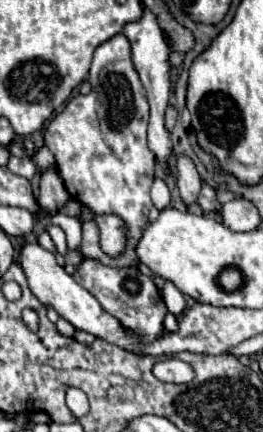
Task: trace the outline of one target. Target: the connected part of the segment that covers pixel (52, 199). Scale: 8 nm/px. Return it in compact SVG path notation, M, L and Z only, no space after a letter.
M45 170L41 172L41 192L39 192L39 204L53 212L55 208L63 206L71 196L65 190L65 184L61 176L55 170Z

